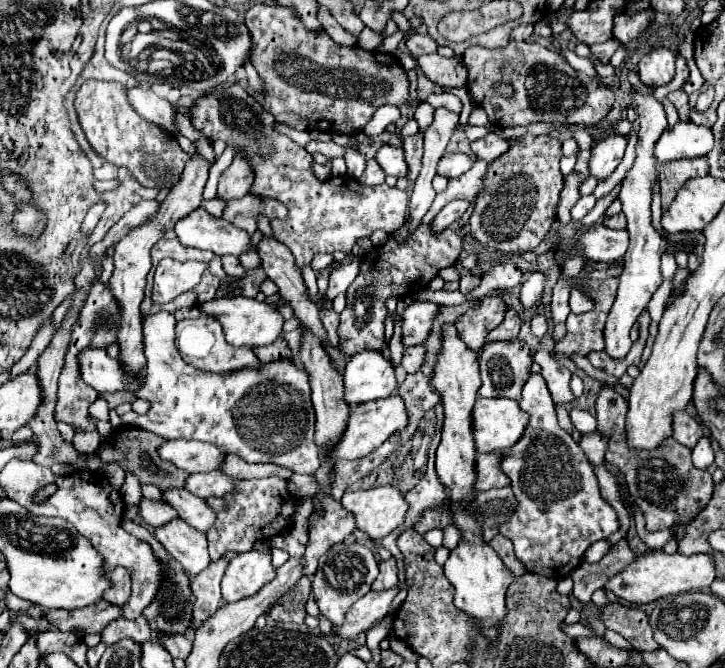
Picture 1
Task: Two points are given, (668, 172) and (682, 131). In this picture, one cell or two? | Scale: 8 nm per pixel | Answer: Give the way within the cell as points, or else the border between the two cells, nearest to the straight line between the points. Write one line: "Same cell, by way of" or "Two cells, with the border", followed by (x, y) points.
Two cells, with the border (658, 163), (672, 162), (675, 160), (680, 160), (681, 158), (691, 159), (698, 157), (706, 157)

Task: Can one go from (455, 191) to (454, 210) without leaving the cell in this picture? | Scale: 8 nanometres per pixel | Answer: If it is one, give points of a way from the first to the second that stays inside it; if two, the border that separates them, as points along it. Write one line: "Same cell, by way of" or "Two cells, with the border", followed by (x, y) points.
Two cells, with the border (430, 225), (431, 222), (433, 222), (433, 218), (435, 218), (435, 216), (447, 204), (449, 204), (449, 202), (455, 200), (466, 200), (471, 203)

